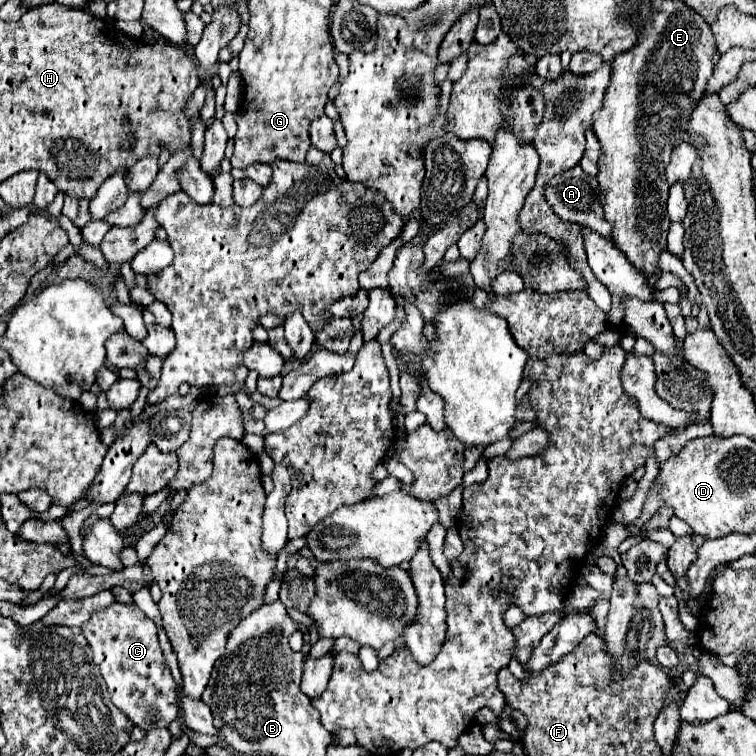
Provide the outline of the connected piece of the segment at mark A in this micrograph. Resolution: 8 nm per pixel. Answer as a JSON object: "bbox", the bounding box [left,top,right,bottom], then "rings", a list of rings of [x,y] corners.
{"bbox":[544,165,612,239],"rings":[[[580,165],[572,167],[570,171],[564,171],[556,177],[552,177],[544,189],[544,195],[548,199],[548,203],[552,205],[552,209],[556,211],[556,215],[564,221],[574,221],[580,223],[588,229],[592,229],[594,233],[610,239],[612,237],[612,223],[608,223],[604,219],[604,193],[600,193],[600,183],[596,181],[596,177],[588,175],[582,171]]]}

